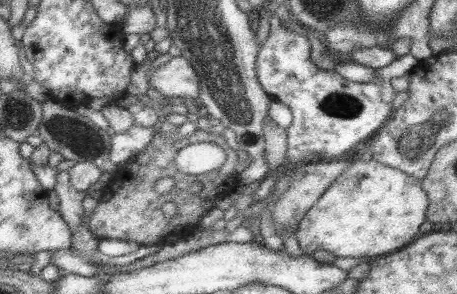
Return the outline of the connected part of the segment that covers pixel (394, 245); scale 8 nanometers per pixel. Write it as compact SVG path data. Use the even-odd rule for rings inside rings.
M373 158L367 162L355 159L347 160L346 167L327 187L319 200L305 212L305 215L296 223L295 235L298 246L303 254L325 250L335 257L362 257L370 255L383 256L400 250L411 243L418 235L417 229L424 222L424 213L427 209L427 195L421 189L420 180L387 167Z

